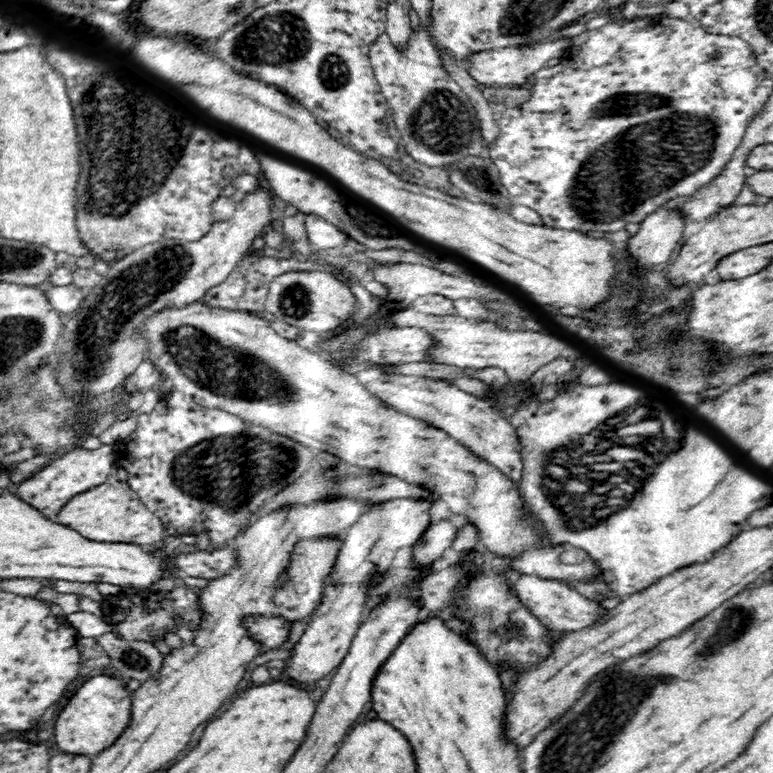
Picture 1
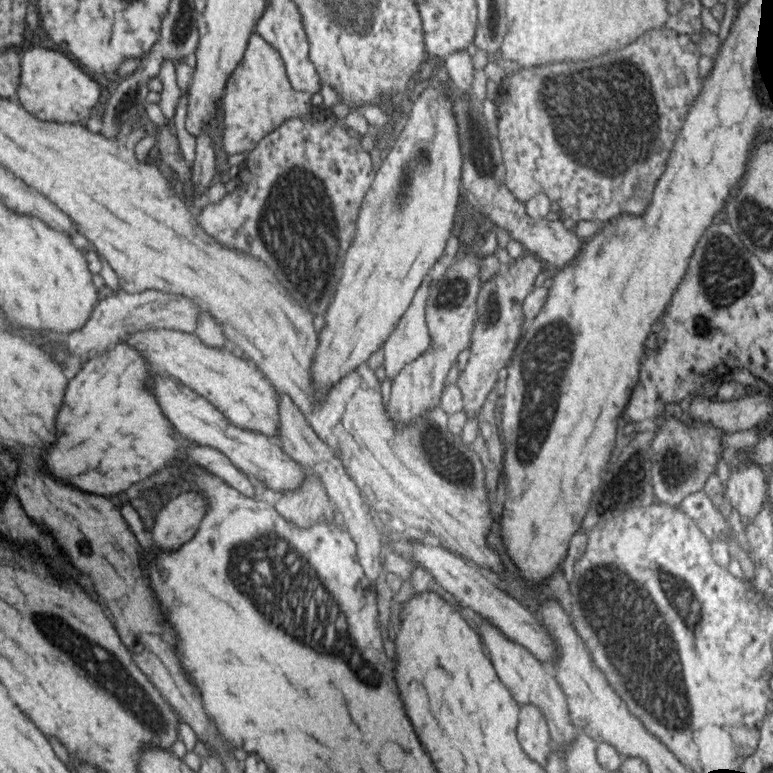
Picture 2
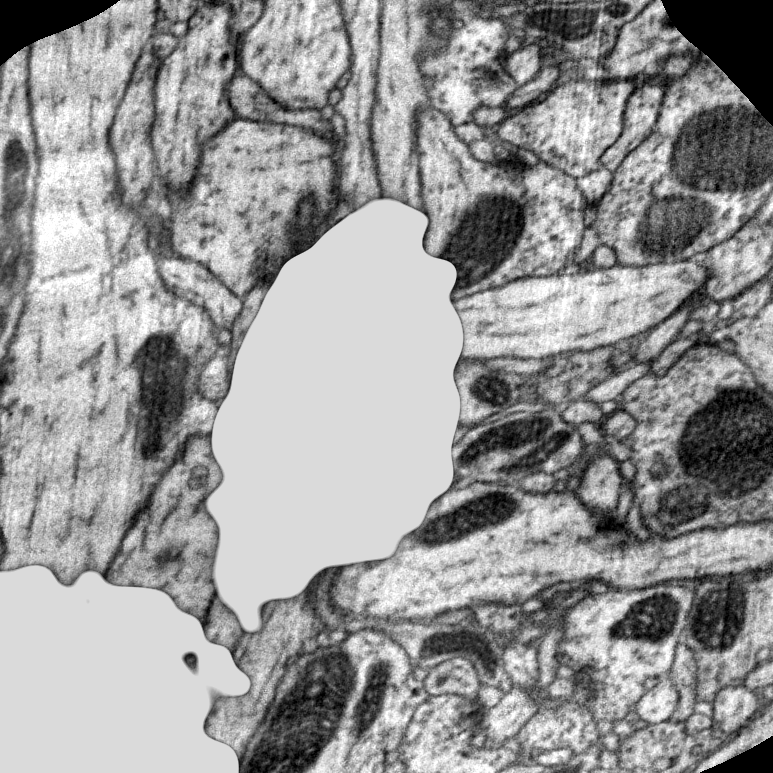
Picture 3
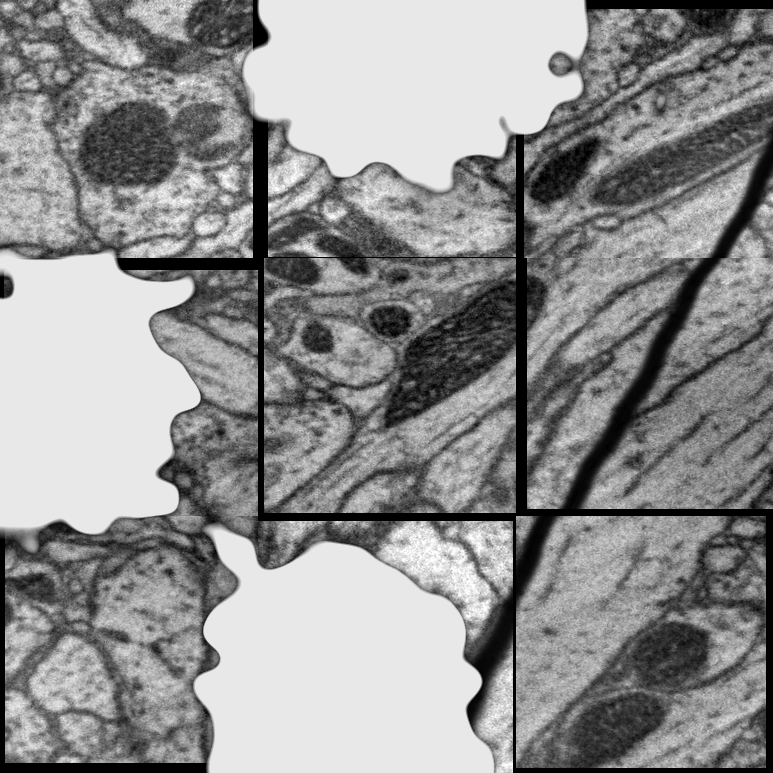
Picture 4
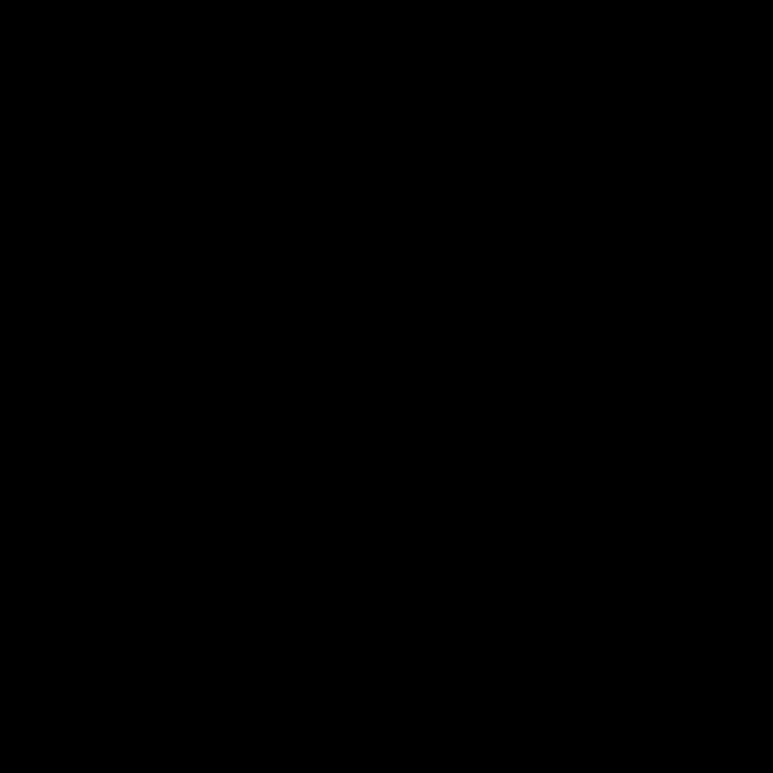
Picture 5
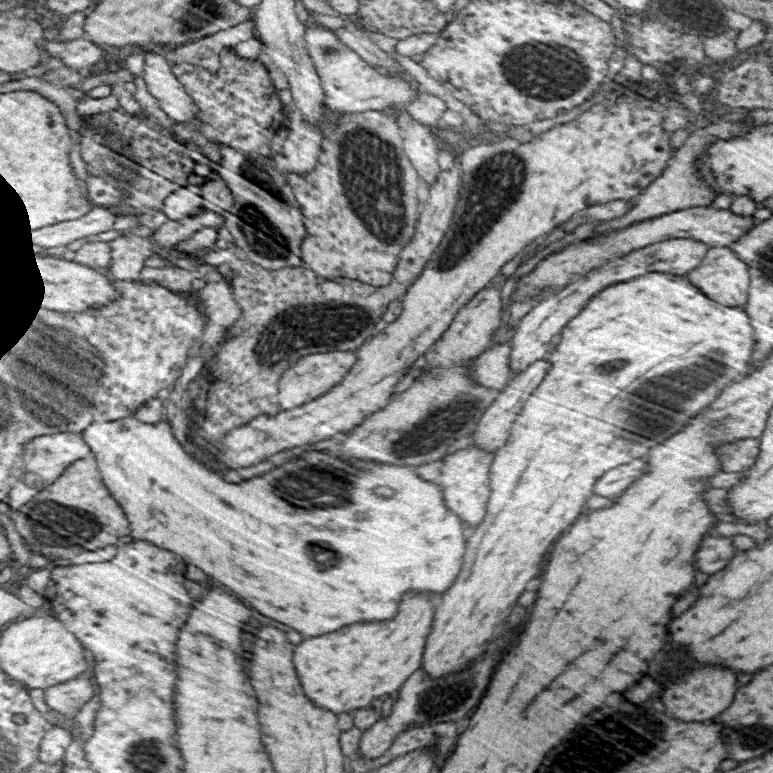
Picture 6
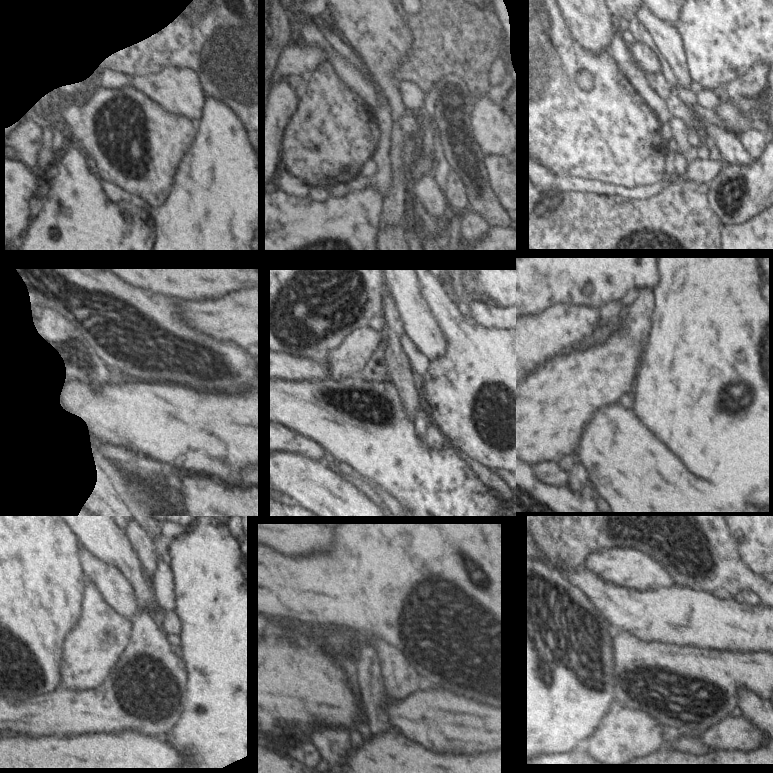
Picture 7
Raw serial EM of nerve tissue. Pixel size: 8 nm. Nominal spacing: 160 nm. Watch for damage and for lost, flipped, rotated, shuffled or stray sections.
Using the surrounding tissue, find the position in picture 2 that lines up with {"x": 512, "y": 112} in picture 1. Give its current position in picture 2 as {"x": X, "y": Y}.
{"x": 698, "y": 533}

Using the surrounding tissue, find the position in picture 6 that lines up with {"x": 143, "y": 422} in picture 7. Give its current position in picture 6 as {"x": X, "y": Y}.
{"x": 526, "y": 715}

